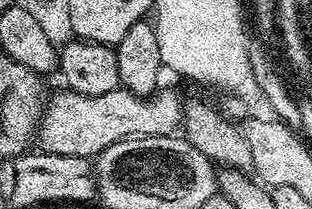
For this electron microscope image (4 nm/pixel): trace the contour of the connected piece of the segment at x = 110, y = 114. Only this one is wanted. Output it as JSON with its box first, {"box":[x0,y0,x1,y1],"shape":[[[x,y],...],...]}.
{"box":[37,88,184,159],"shape":[[[66,88],[56,98],[46,99],[37,131],[38,149],[45,154],[77,156],[90,159],[98,156],[109,144],[126,138],[171,136],[180,129],[184,103],[171,90],[156,89],[149,98],[139,98],[125,89],[105,92],[105,96],[85,96]]]}

